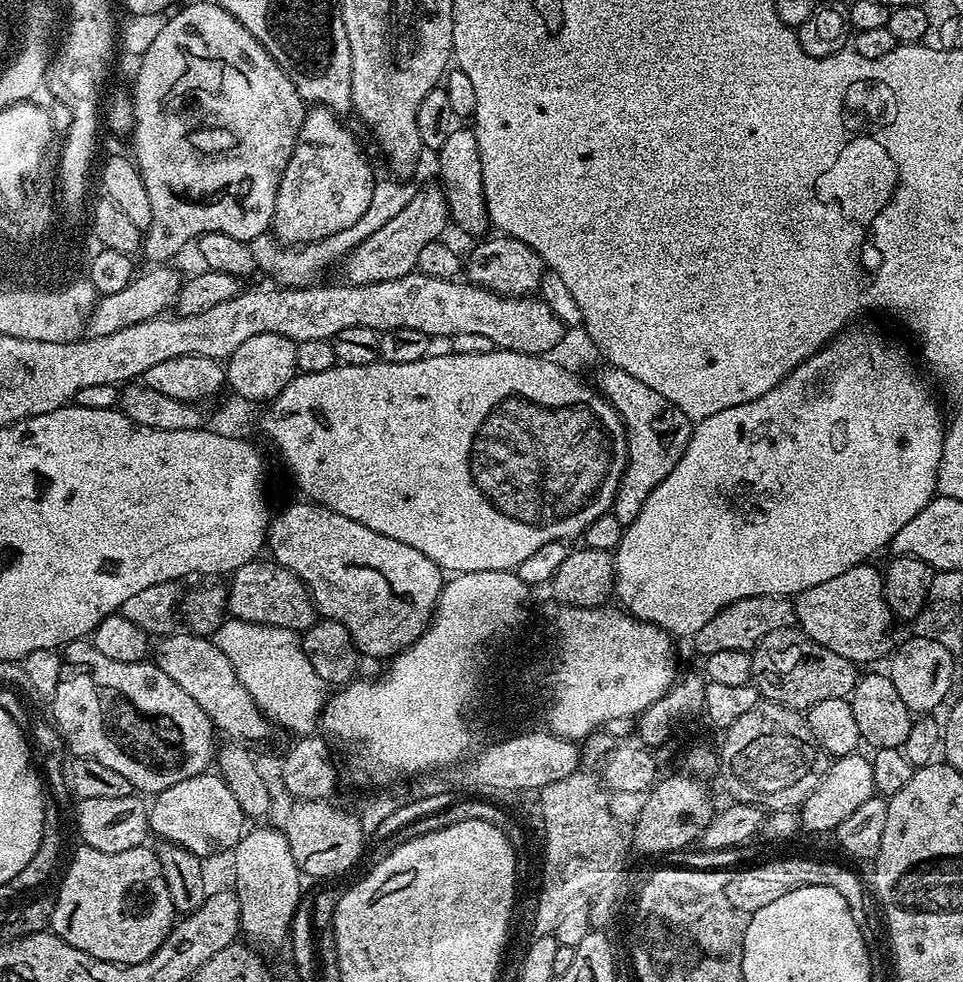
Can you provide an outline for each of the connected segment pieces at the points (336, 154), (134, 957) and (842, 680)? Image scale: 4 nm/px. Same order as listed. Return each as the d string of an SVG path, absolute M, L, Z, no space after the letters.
M312 106L305 111L292 157L290 162L286 162L286 170L278 182L278 194L274 198L270 232L281 245L301 246L318 243L327 236L338 234L348 226L353 226L370 205L377 177L372 177L372 168L368 165L359 142L352 137L351 130L340 120L343 119L331 108Z
M80 846L80 849L72 856L72 861L68 864L68 873L64 876L64 882L60 888L60 893L55 893L54 914L50 925L51 931L57 936L62 936L70 946L82 950L99 960L108 960L111 964L137 964L146 958L150 958L162 946L162 942L172 930L174 917L177 915L175 906L172 904L170 890L167 889L166 878L163 877L162 866L159 865L159 858L151 847L141 846L134 850L122 850L122 854L102 854L102 850L94 850L87 846Z
M796 626L766 634L766 638L756 644L751 654L752 683L761 697L783 708L793 708L801 714L818 706L818 702L826 698L851 697L858 679L856 661L842 658L842 654L834 654L834 650L826 650L826 646L814 642Z

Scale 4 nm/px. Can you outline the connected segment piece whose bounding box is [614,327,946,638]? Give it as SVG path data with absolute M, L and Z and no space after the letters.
M849 327L833 336L823 348L819 348L814 355L803 360L788 377L780 380L778 386L774 386L766 394L762 394L762 398L754 398L754 402L746 402L742 406L718 410L718 414L710 414L710 418L699 421L693 427L690 442L682 454L682 458L678 458L678 466L674 466L674 470L670 470L670 474L666 474L666 478L658 486L654 486L650 498L646 498L646 506L642 506L642 510L638 512L638 518L634 518L634 522L624 528L622 538L614 549L616 562L614 596L615 599L620 599L619 607L629 616L635 616L637 620L645 620L648 624L657 624L662 630L666 630L676 638L679 638L679 636L695 637L696 632L702 630L702 626L706 626L706 622L710 622L710 618L714 618L714 614L718 614L726 605L732 604L735 600L750 598L751 596L786 596L792 598L806 591L810 586L818 586L818 582L830 582L830 578L838 578L838 574L846 574L846 570L871 561L873 559L871 556L875 552L880 552L883 548L885 551L891 545L894 534L898 534L898 530L902 530L902 526L906 526L906 522L910 522L910 518L914 518L914 514L918 514L918 510L922 510L922 506L926 506L934 499L937 495L936 479L942 458L942 446L944 445L944 433L946 431L945 421L943 419L940 421L939 410L924 397L923 390L916 385L916 376L908 369L908 364L900 357L898 349L891 348L876 332L867 332L864 328L851 328Z

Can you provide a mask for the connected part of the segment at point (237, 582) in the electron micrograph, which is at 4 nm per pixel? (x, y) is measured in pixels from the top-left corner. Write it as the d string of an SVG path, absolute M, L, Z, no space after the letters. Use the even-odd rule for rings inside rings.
M255 560L236 568L227 589L227 609L235 618L252 624L272 625L301 633L318 618L315 604L308 588L292 571L286 570L276 561Z

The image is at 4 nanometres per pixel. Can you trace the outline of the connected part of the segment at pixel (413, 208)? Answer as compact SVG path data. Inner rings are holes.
M439 183L417 187L414 198L404 210L343 257L343 279L349 284L369 284L407 276L416 268L422 249L440 240L447 228L450 228L449 208L443 187Z

